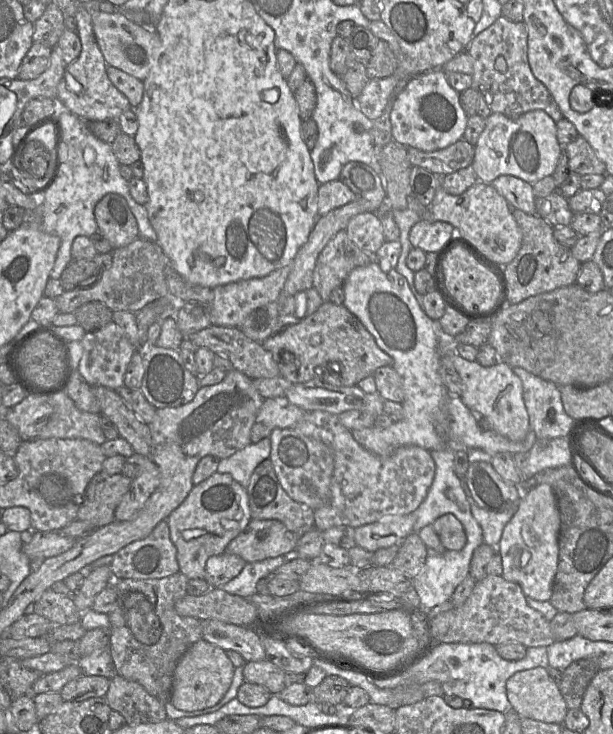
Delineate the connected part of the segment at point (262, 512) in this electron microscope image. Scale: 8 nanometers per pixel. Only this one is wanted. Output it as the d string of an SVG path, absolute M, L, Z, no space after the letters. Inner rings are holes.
M270 459L262 461L255 468L246 490L252 519L278 520L299 537L315 529L314 511L307 505L296 502L284 491Z

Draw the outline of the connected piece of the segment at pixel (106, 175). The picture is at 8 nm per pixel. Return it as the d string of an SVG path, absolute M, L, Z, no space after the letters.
M59 110L53 120L56 128L58 148L58 166L53 174L53 183L43 195L39 206L40 228L46 233L59 236L61 242L50 277L59 279L72 259L71 247L78 236L92 237L98 230L94 216L96 204L108 193L123 196L136 218L139 237L151 242L157 241L157 235L148 219L145 206L137 203L130 194L129 181L120 173L118 162L111 144L99 140L88 128L87 121L67 110Z

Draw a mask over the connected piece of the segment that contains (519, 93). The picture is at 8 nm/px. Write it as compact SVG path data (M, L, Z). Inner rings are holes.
M500 16L491 26L473 37L467 48L473 59L473 88L485 98L493 113L517 119L532 110L545 111L555 123L563 117L556 101L532 73L528 61L528 34L524 22L513 22Z

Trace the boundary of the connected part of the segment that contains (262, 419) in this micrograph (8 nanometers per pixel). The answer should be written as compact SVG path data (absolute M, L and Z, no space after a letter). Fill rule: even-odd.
M285 396L264 399L257 415L256 423L271 428L293 428L305 411L292 404Z

